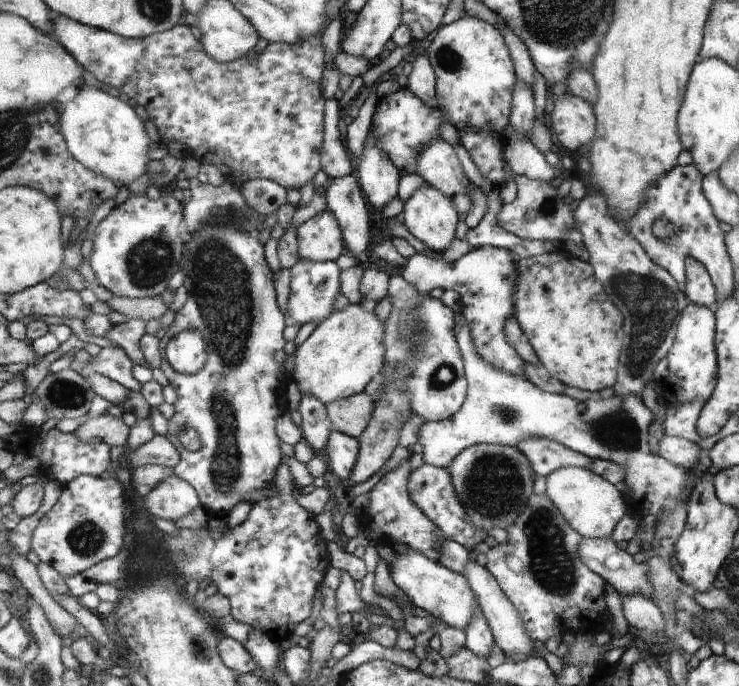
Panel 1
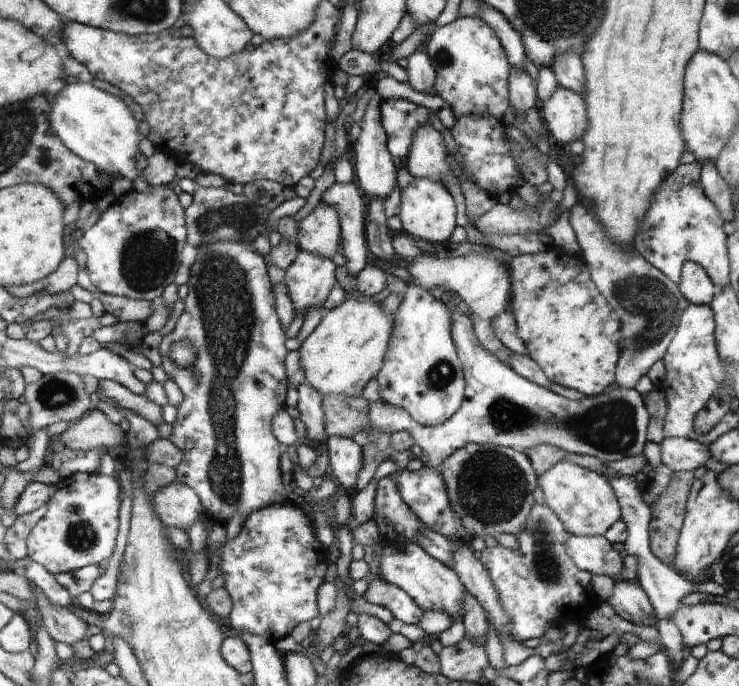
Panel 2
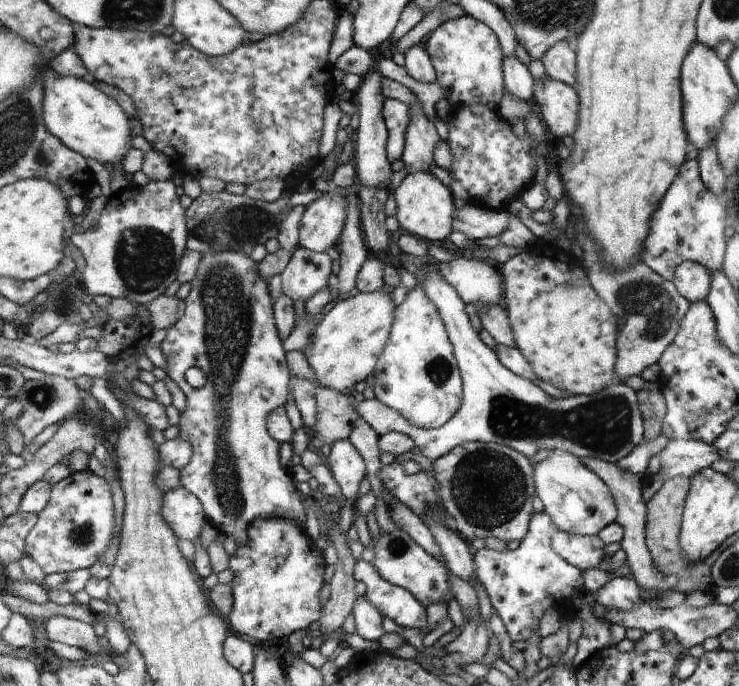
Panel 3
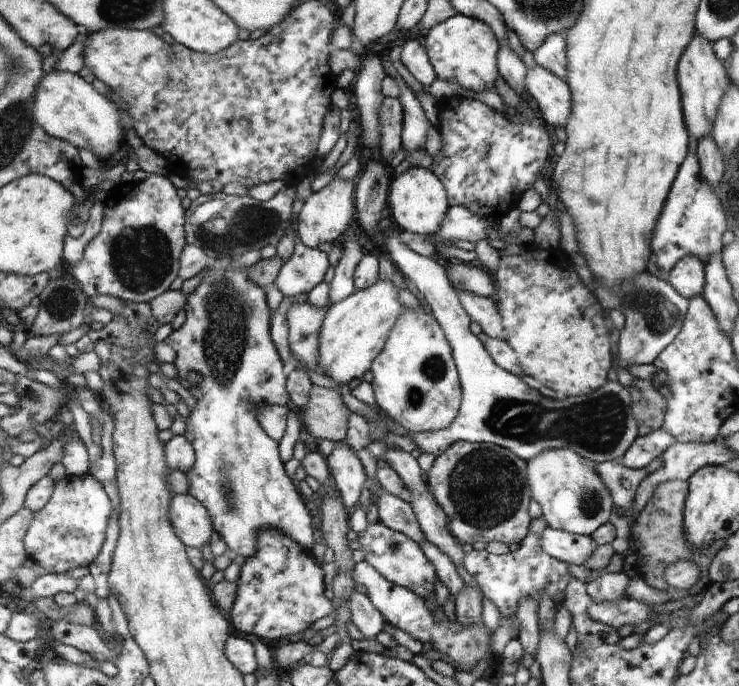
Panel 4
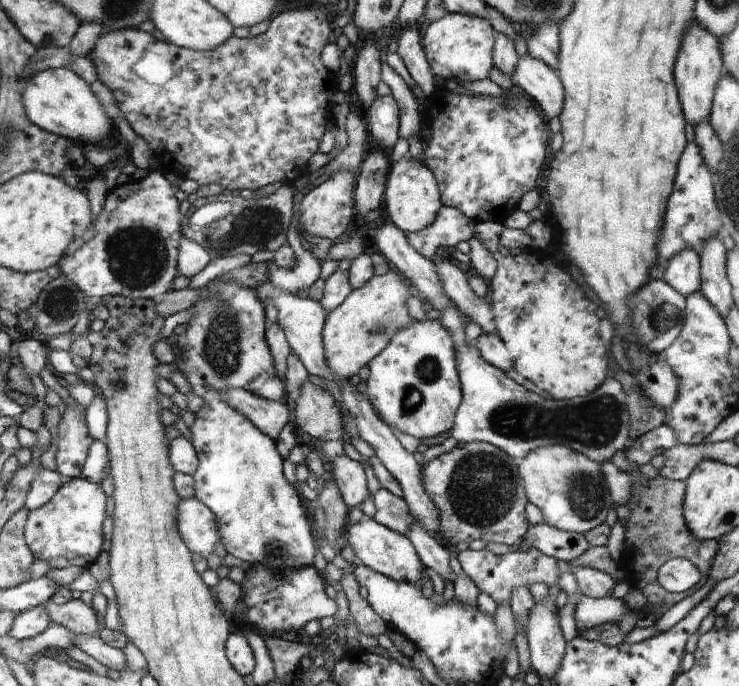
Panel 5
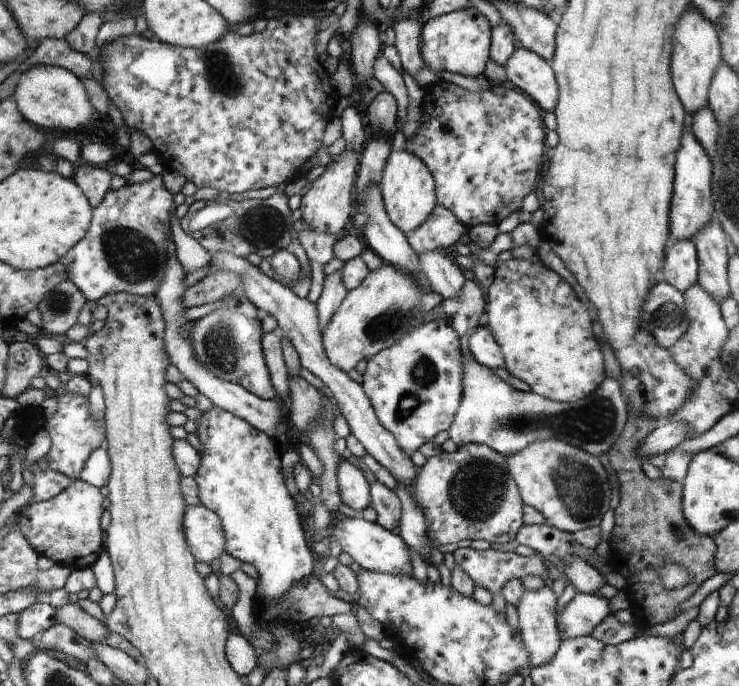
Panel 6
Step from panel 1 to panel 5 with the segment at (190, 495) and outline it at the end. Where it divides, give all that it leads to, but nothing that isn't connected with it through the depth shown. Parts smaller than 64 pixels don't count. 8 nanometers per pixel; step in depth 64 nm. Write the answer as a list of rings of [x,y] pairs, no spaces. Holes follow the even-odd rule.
[[[196,497],[180,498],[177,510],[178,530],[191,551],[206,558],[220,542],[218,522],[213,511]]]

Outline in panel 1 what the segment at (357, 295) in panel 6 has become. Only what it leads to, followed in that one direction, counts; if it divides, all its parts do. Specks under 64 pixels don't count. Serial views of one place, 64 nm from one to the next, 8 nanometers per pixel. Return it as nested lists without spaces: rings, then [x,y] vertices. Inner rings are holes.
[[[350,304],[344,311],[334,311],[325,321],[316,324],[312,334],[295,350],[292,380],[302,395],[317,398],[324,406],[341,398],[364,393],[370,380],[378,378],[385,364],[385,322],[376,318],[372,306]]]

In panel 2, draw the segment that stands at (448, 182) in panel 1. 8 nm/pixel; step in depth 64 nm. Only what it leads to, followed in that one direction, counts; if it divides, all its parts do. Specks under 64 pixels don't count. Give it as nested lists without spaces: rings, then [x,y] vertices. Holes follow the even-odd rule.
[[[432,125],[421,126],[410,150],[408,172],[414,178],[432,178],[442,182],[448,176],[455,176],[448,164],[447,148],[442,135]]]

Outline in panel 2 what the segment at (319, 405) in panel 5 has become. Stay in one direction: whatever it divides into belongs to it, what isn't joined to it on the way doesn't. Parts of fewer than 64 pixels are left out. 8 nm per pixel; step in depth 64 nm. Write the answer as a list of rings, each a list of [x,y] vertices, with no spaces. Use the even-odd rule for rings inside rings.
[[[326,394],[321,396],[324,430],[328,437],[352,439],[368,427],[368,401],[361,397]]]

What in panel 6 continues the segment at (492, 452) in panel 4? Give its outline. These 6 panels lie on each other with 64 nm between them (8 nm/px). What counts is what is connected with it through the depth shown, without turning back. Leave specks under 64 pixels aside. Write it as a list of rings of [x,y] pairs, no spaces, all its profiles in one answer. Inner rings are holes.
[[[472,443],[460,445],[454,452],[440,452],[427,458],[426,463],[418,468],[414,486],[418,508],[424,514],[427,533],[434,545],[458,544],[460,540],[486,540],[492,542],[512,542],[514,547],[519,545],[517,534],[520,533],[522,521],[521,491],[518,490],[514,477],[507,467],[507,458],[486,445]]]

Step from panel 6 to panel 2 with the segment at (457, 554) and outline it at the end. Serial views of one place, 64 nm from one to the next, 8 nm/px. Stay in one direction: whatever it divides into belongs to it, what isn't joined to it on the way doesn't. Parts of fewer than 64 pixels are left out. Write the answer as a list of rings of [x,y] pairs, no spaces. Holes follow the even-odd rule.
[[[534,503],[525,529],[516,536],[516,550],[499,544],[486,547],[480,552],[480,562],[487,568],[488,576],[498,590],[500,604],[512,620],[512,636],[519,643],[542,638],[546,630],[554,624],[556,612],[560,614],[562,608],[576,606],[576,602],[584,602],[584,596],[594,596],[591,572],[584,572],[566,550],[565,541],[571,535],[546,503],[542,506]]]

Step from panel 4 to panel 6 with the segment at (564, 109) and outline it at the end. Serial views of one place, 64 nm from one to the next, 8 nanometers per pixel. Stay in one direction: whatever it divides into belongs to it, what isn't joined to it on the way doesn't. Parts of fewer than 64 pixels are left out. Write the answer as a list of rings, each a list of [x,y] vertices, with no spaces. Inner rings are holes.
[[[514,50],[505,66],[508,83],[526,91],[546,112],[554,112],[560,102],[560,87],[553,67],[534,51]]]

